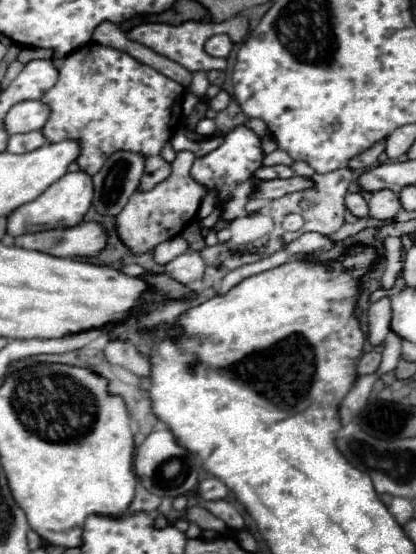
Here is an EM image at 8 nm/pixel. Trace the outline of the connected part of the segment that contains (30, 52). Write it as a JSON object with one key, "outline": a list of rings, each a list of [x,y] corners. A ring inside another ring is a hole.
{"outline":[[[25,46],[25,48],[21,50],[21,54],[19,54],[19,60],[21,60],[23,64],[27,64],[27,62],[31,62],[31,60],[37,60],[37,58],[51,58],[51,56],[53,56],[51,50],[41,50],[41,48]]]}

